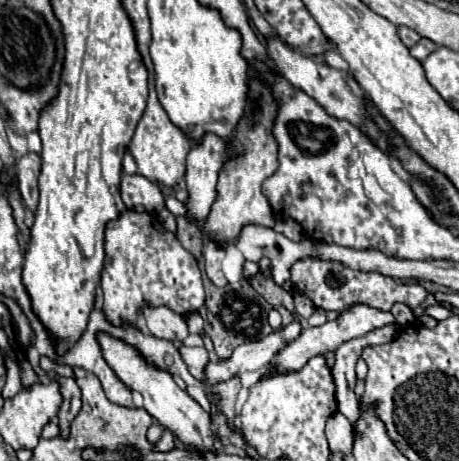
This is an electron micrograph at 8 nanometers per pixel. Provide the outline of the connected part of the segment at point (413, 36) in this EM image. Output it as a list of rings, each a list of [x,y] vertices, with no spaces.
[[[400,26],[400,28],[398,28],[398,34],[400,34],[400,40],[402,40],[408,48],[412,48],[412,46],[422,38],[418,32],[414,32],[412,28],[406,28],[406,26]]]

